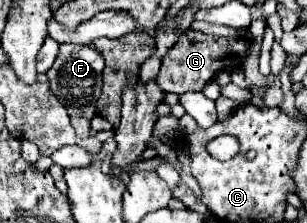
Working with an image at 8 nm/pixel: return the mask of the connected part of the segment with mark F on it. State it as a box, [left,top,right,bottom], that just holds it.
[46,43,104,119]

